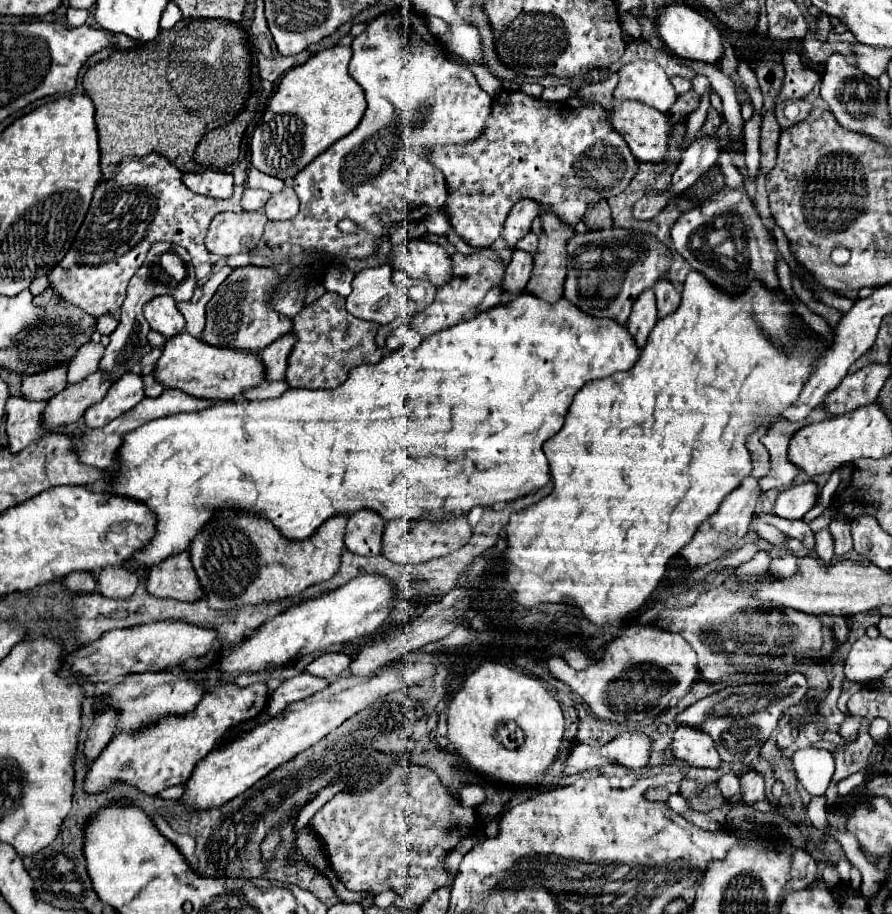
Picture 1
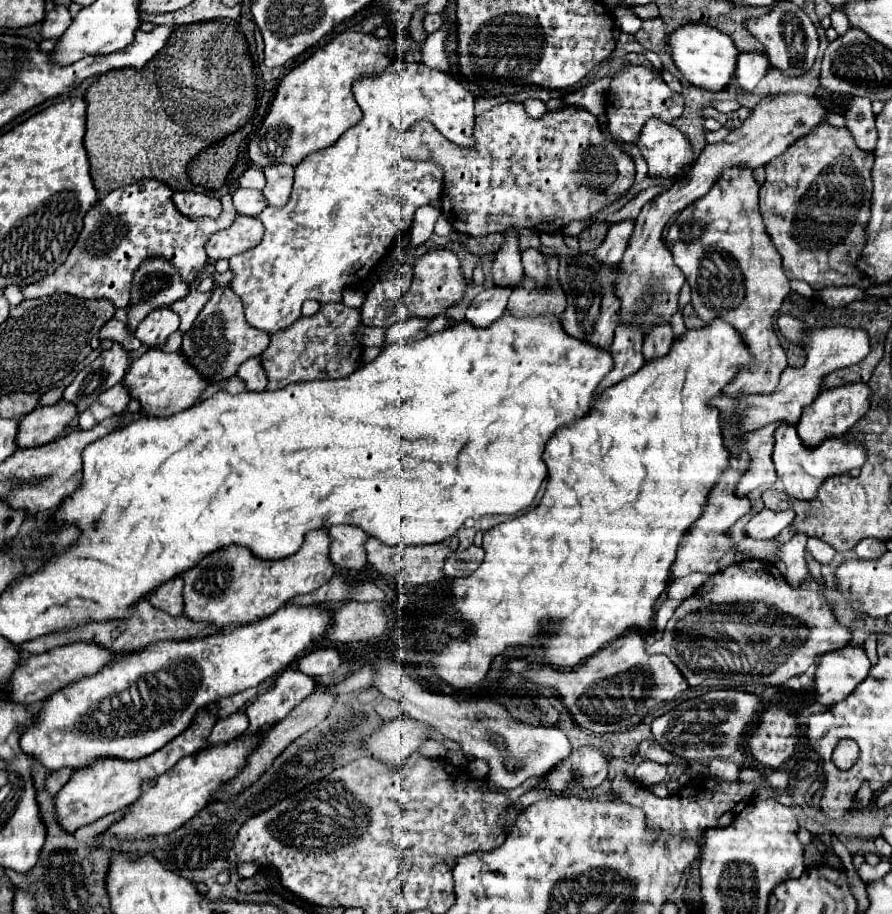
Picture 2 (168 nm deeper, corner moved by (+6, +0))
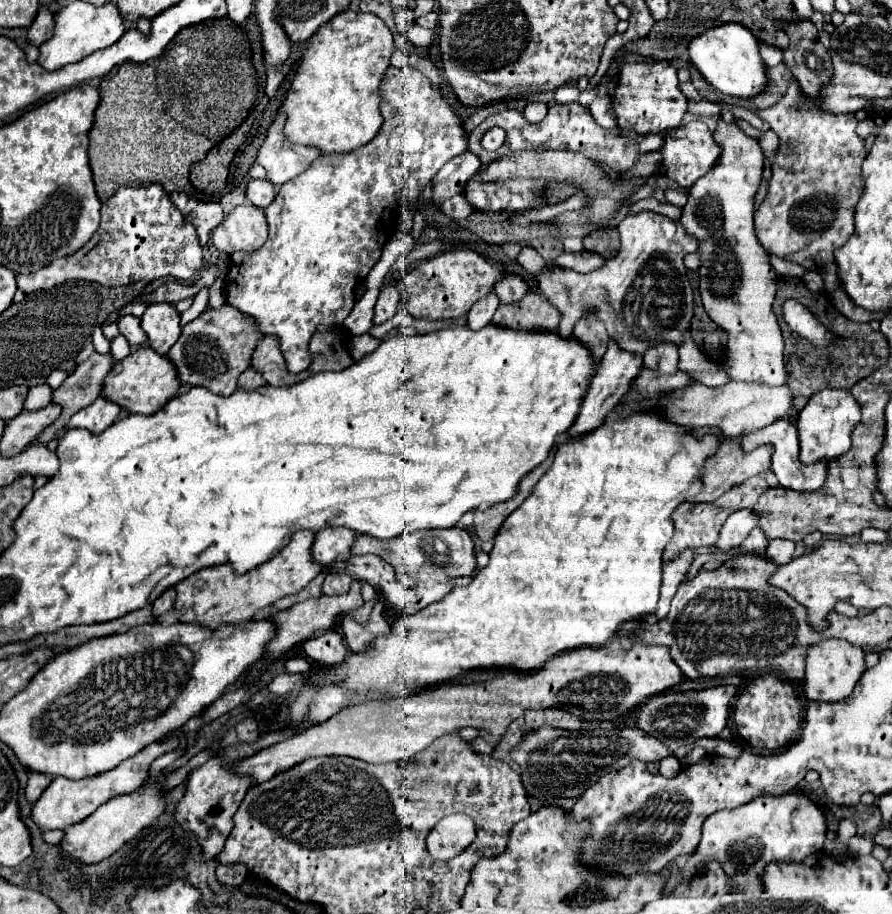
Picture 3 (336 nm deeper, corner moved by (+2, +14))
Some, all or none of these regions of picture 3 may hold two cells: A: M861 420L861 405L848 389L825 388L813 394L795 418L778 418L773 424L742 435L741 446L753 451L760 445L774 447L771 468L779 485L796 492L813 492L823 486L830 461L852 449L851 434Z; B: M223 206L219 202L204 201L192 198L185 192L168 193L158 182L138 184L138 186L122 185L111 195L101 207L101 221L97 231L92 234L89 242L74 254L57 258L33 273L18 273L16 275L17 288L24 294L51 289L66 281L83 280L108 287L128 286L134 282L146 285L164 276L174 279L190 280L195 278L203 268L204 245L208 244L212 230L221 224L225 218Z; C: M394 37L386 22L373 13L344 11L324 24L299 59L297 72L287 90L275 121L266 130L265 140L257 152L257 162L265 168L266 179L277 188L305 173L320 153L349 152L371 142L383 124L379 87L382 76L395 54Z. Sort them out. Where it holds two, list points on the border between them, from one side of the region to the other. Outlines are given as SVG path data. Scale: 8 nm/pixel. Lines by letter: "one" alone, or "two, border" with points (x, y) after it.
A: two, border (794, 419), (799, 442), (799, 458), (806, 464), (821, 459), (825, 459), (828, 462)
B: two, border (170, 193), (170, 200), (195, 229), (197, 238), (203, 245)
C: two, border (279, 112), (283, 115), (281, 132), (289, 140), (294, 143), (312, 145), (320, 152)

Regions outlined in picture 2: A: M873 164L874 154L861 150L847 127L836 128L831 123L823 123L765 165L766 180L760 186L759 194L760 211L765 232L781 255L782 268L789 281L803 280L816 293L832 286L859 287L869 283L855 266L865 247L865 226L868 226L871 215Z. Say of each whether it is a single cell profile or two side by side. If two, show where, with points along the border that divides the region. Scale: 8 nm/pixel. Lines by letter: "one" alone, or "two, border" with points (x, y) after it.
A: one

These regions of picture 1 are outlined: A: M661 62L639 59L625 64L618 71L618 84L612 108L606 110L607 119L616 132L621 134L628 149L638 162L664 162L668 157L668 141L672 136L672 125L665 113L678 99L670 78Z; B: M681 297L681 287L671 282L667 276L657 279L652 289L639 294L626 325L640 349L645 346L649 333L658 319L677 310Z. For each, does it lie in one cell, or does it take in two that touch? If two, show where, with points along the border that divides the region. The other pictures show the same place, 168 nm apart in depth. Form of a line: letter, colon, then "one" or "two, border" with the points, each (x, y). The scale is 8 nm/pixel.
A: two, border (614, 97), (620, 100), (633, 99), (642, 101), (664, 113)
B: two, border (652, 289), (656, 304), (658, 318)

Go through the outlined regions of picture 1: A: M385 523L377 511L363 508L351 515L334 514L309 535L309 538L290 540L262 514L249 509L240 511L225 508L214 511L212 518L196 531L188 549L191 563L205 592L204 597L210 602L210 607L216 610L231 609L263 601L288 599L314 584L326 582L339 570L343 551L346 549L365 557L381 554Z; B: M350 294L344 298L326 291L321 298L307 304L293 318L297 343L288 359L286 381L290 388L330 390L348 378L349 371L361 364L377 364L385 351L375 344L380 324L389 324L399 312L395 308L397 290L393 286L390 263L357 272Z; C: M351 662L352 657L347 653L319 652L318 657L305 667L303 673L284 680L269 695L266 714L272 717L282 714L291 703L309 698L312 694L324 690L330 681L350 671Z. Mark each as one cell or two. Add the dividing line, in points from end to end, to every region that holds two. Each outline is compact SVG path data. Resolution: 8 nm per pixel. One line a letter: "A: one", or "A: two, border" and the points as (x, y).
A: two, border (348, 515), (343, 537), (346, 548)
B: two, border (345, 298), (345, 306), (354, 315), (363, 319), (369, 319), (379, 325)
C: two, border (305, 671), (315, 676), (324, 677), (329, 681)

